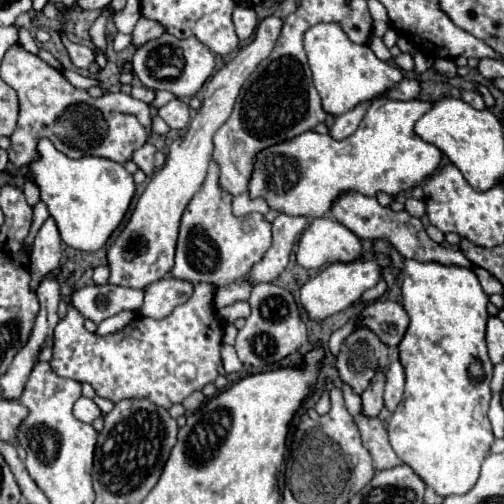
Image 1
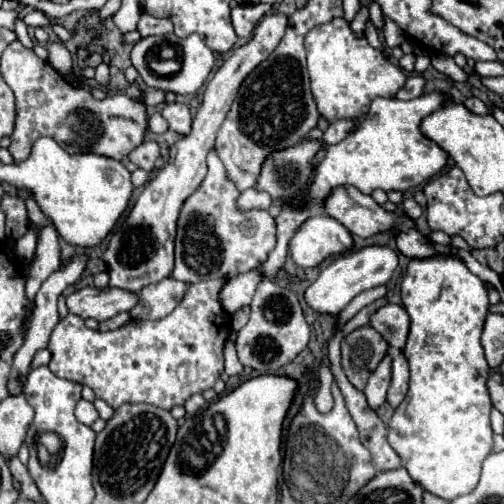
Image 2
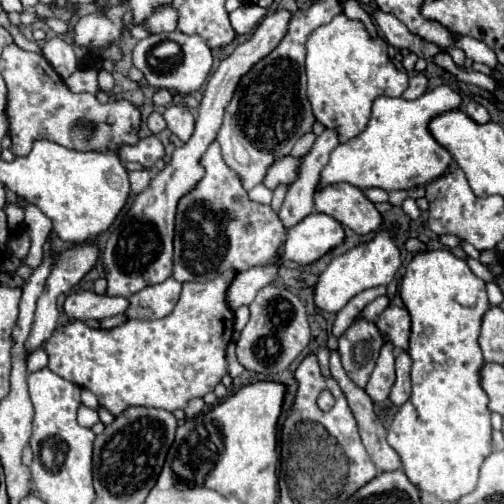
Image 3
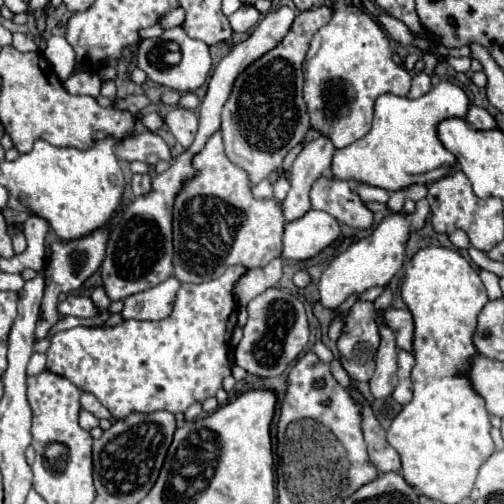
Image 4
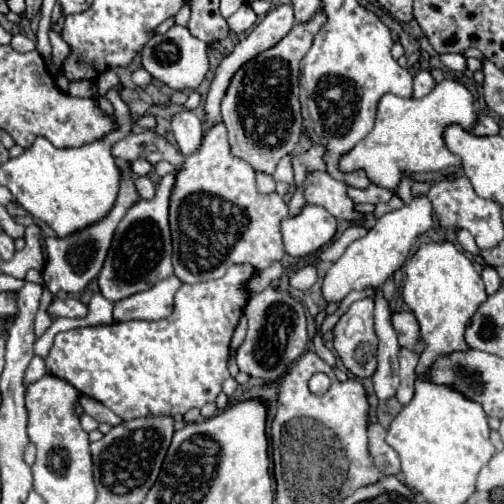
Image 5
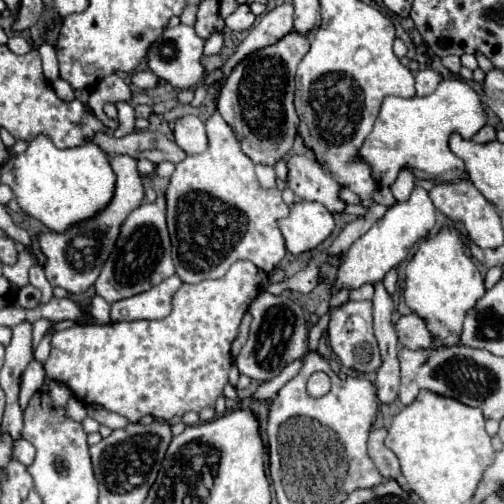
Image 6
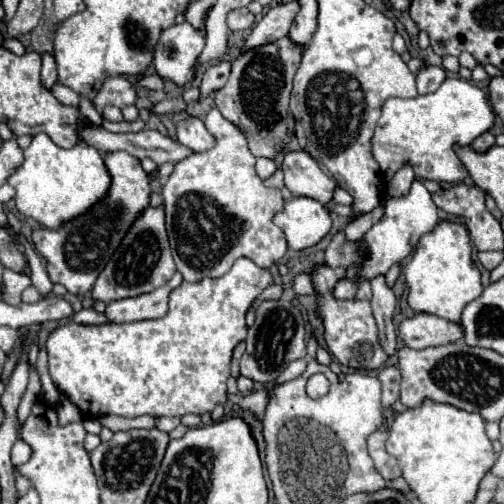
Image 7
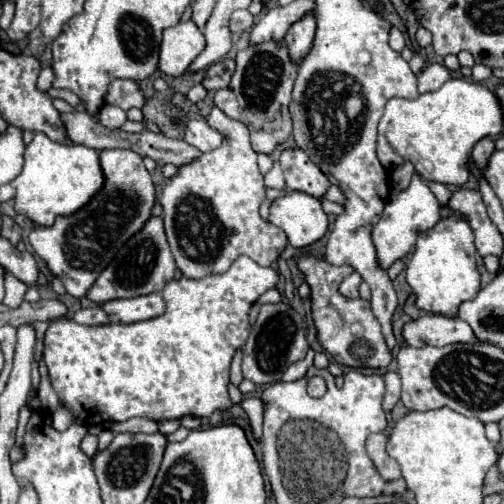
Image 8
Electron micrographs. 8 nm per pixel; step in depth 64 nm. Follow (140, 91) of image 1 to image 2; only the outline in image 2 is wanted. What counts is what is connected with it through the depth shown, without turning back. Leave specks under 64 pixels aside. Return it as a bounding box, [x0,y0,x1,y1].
[140,88,164,106]

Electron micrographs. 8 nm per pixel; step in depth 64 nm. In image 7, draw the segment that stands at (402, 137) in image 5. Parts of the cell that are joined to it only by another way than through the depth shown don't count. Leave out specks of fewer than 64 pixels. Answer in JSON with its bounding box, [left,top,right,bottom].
[372,78,494,184]

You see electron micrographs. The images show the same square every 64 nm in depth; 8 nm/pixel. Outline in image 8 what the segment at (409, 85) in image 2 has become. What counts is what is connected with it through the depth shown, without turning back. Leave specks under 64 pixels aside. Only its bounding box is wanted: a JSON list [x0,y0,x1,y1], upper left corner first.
[418,64,450,92]

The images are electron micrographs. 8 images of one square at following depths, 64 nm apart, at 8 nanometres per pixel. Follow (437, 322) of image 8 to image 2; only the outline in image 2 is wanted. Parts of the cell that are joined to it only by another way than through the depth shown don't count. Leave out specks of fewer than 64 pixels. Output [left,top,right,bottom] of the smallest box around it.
[370,302,410,348]

